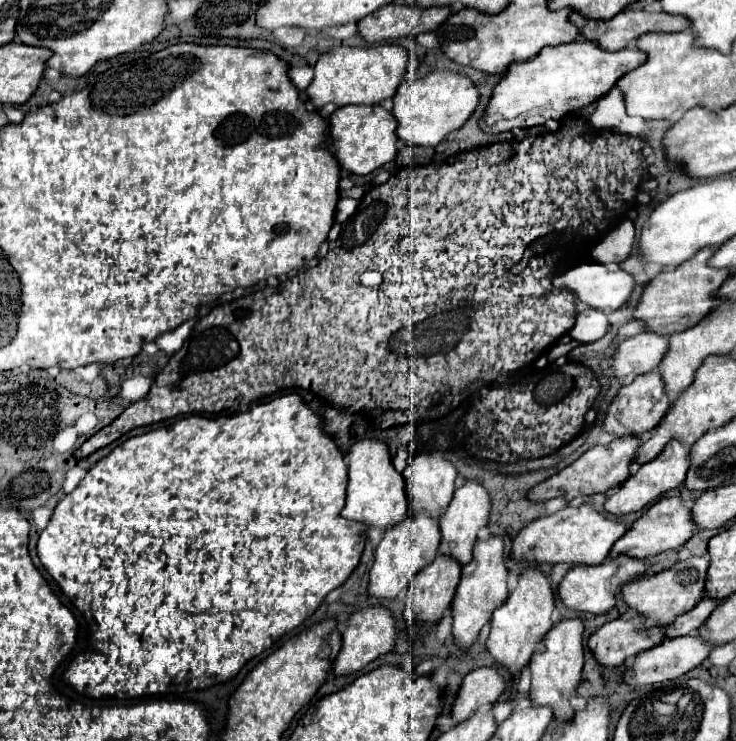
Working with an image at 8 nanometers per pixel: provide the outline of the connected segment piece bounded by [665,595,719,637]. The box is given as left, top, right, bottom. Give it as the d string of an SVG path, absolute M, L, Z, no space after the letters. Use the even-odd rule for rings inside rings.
M703 597L689 613L677 617L675 623L671 623L667 629L665 629L665 635L667 637L679 637L679 635L693 635L699 631L699 627L707 621L707 617L713 613L715 605L719 601L713 599L713 597Z

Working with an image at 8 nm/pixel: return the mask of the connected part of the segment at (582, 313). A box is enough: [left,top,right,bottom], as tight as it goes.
[571,307,609,343]

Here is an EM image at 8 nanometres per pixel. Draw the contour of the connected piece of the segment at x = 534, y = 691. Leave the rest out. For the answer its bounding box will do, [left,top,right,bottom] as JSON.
[531,617,583,721]

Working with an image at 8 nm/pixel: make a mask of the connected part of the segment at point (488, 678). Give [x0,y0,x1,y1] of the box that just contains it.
[453,667,505,723]

